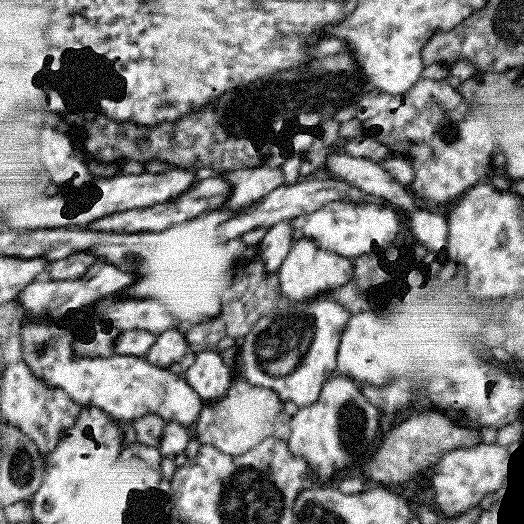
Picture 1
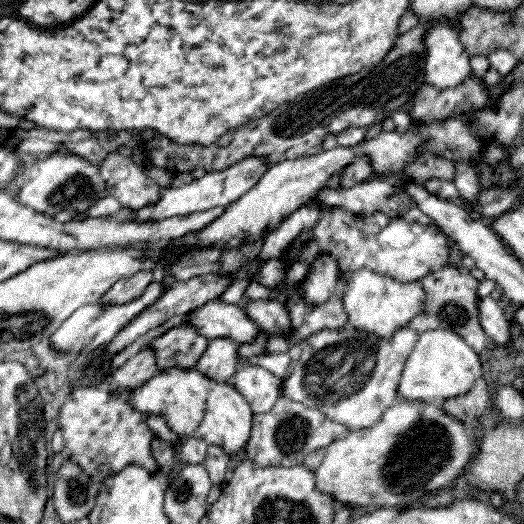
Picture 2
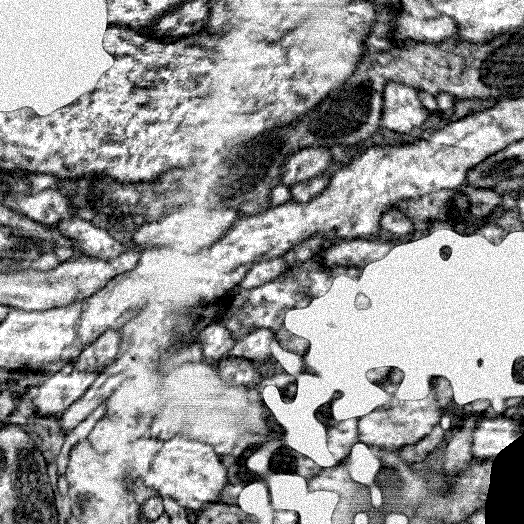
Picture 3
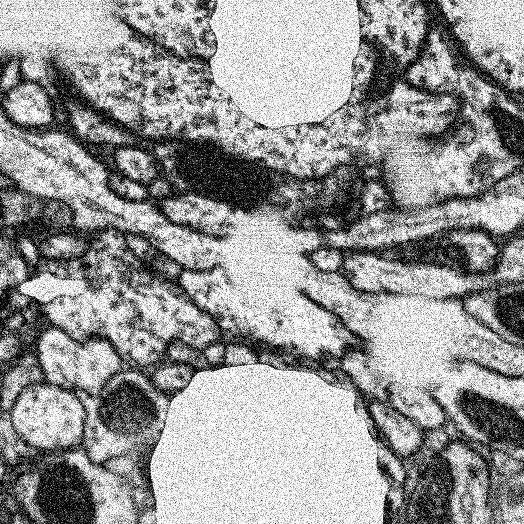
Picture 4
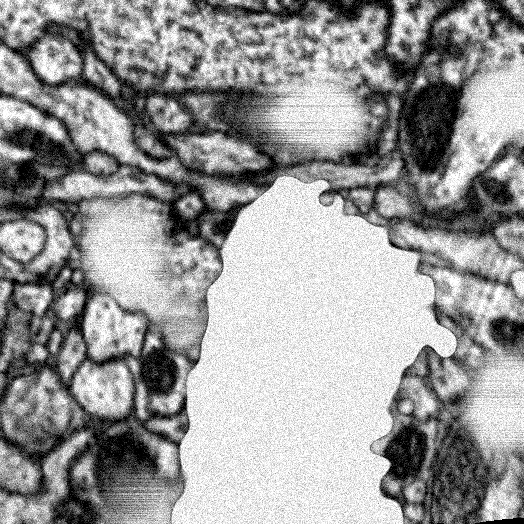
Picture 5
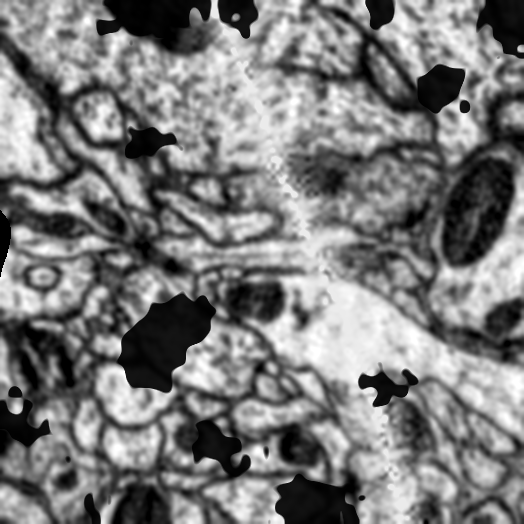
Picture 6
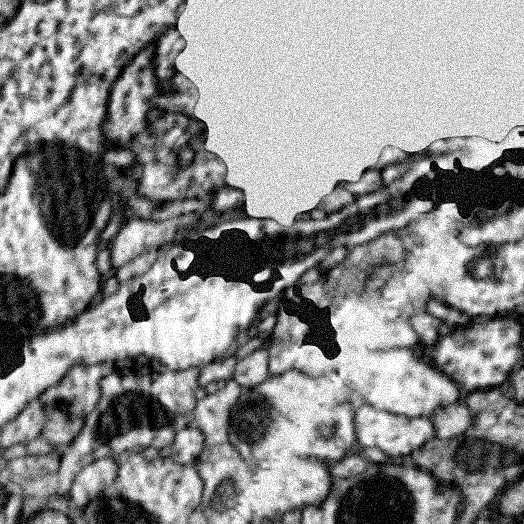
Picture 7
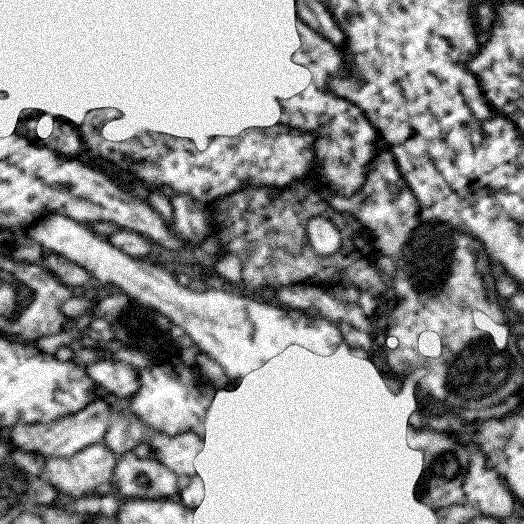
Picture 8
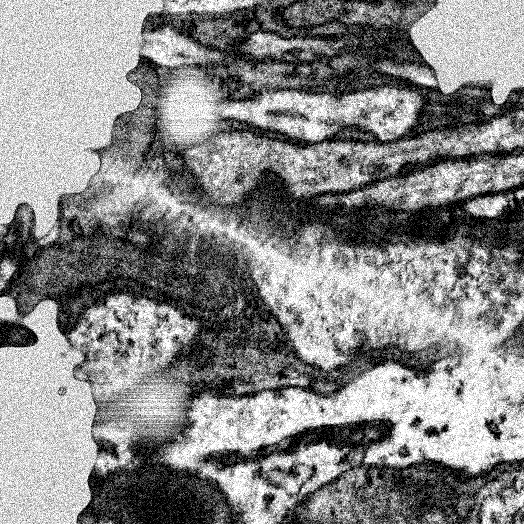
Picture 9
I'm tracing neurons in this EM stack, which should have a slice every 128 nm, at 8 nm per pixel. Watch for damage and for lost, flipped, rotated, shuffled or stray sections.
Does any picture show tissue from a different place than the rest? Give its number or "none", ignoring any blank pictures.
9

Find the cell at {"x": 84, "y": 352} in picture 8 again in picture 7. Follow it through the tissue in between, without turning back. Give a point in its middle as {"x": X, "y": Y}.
{"x": 426, "y": 325}

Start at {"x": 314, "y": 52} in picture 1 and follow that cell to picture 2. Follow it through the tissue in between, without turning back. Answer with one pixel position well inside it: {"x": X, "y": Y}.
{"x": 406, "y": 22}

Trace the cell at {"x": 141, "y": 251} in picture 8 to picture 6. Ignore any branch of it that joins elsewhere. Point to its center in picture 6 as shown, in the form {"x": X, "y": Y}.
{"x": 171, "y": 222}

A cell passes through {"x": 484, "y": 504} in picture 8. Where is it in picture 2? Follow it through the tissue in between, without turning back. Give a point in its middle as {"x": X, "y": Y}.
{"x": 88, "y": 328}

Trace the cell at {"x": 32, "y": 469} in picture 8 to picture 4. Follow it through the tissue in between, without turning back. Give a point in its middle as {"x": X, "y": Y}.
{"x": 27, "y": 370}

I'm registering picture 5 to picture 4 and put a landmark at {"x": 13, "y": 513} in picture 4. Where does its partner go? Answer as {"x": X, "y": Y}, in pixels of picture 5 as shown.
{"x": 75, "y": 485}

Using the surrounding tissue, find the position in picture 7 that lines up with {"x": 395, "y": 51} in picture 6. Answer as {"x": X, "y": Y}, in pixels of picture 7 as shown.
{"x": 142, "y": 30}

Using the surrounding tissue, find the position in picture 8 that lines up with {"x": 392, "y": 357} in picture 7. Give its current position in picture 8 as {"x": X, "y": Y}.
{"x": 90, "y": 394}

